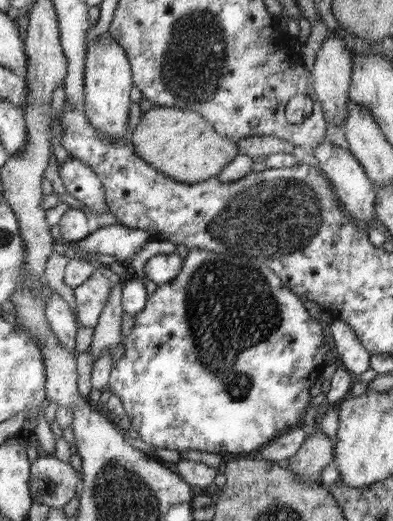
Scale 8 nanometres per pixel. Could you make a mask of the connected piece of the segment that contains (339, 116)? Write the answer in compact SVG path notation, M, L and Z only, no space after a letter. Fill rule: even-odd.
M326 36L316 56L311 74L314 75L315 94L326 115L326 122L339 124L346 120L347 92L351 81L351 52L336 36Z

